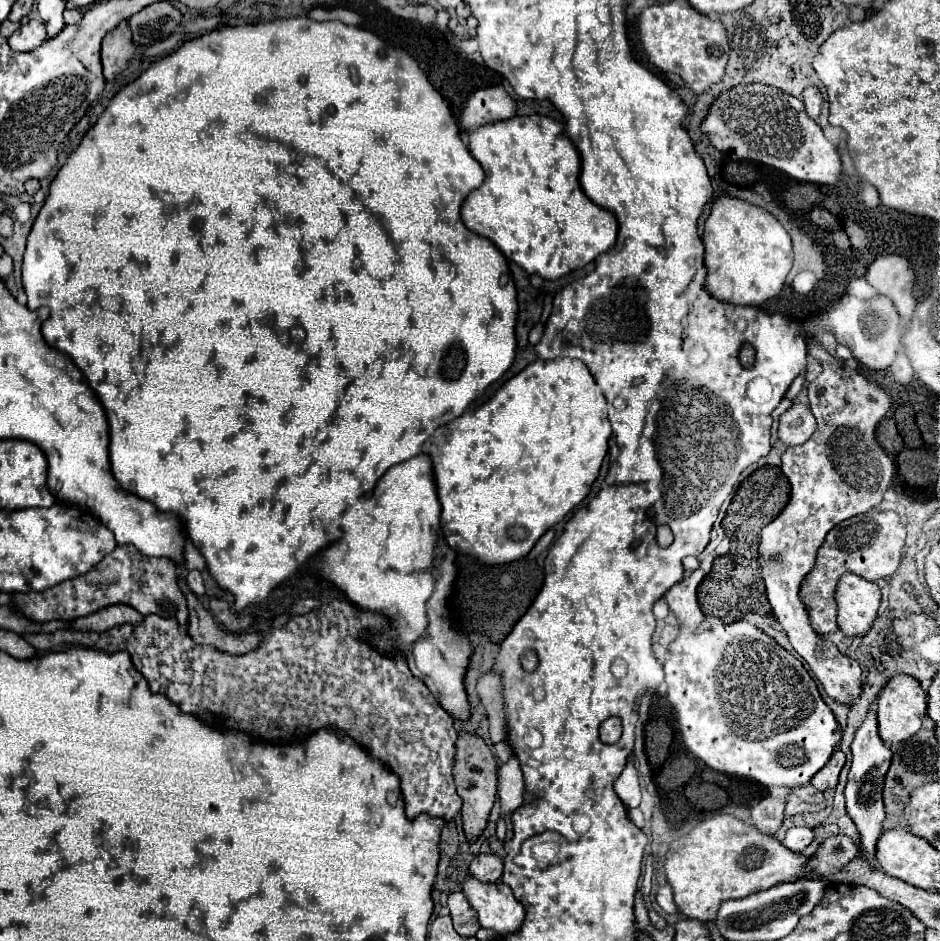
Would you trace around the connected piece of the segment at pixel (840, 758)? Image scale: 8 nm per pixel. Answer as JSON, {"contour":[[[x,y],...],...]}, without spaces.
{"contour":[[[836,750],[836,752],[832,754],[832,758],[828,760],[828,764],[826,764],[820,772],[816,772],[816,776],[810,780],[810,784],[812,784],[816,790],[820,790],[820,792],[824,792],[824,790],[828,790],[828,788],[836,788],[836,784],[838,784],[838,774],[840,774],[842,766],[844,766],[844,752],[842,752],[842,750]]]}

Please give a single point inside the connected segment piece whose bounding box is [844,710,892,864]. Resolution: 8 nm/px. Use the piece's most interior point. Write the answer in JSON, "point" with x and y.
{"point":[871,757]}

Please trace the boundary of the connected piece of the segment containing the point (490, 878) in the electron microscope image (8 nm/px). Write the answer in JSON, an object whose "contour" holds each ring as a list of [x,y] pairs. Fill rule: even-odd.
{"contour":[[[478,854],[470,862],[470,874],[480,882],[496,882],[502,876],[502,860],[494,854]]]}

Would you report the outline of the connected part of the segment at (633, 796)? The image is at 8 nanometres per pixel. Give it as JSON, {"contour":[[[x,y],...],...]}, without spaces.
{"contour":[[[632,762],[624,768],[622,776],[614,782],[614,792],[622,796],[622,804],[628,810],[632,810],[640,804],[640,782],[638,782],[638,772]]]}

